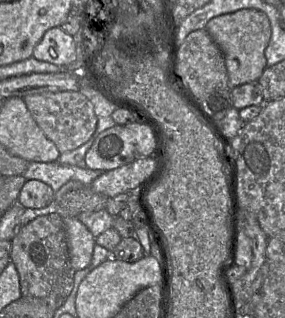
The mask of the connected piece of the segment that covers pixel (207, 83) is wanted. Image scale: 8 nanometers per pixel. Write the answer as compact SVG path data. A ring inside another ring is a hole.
M205 28L192 31L179 44L176 71L197 99L230 89L223 53Z

